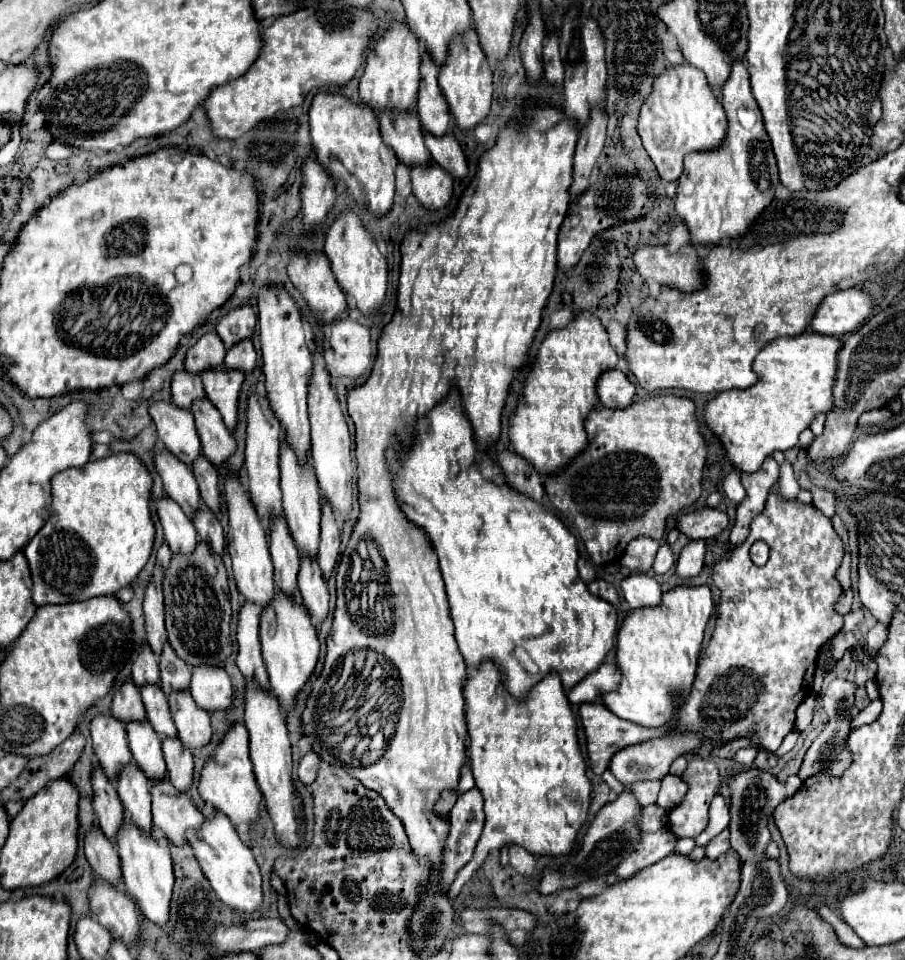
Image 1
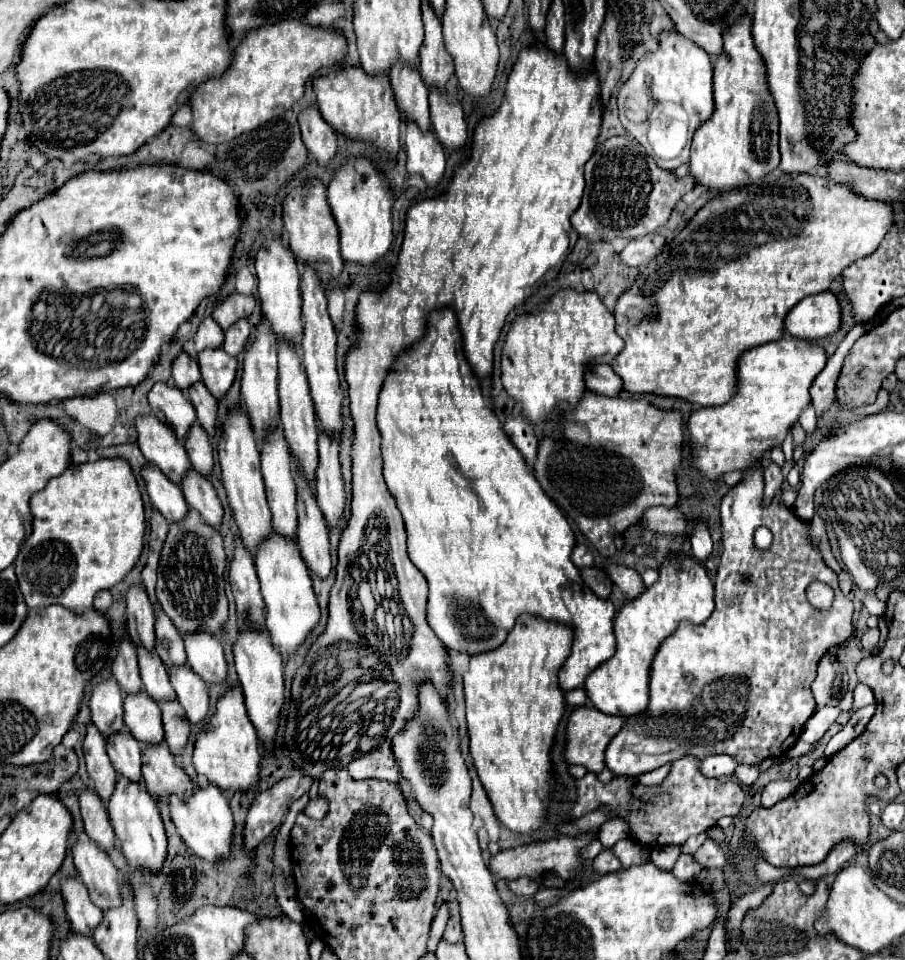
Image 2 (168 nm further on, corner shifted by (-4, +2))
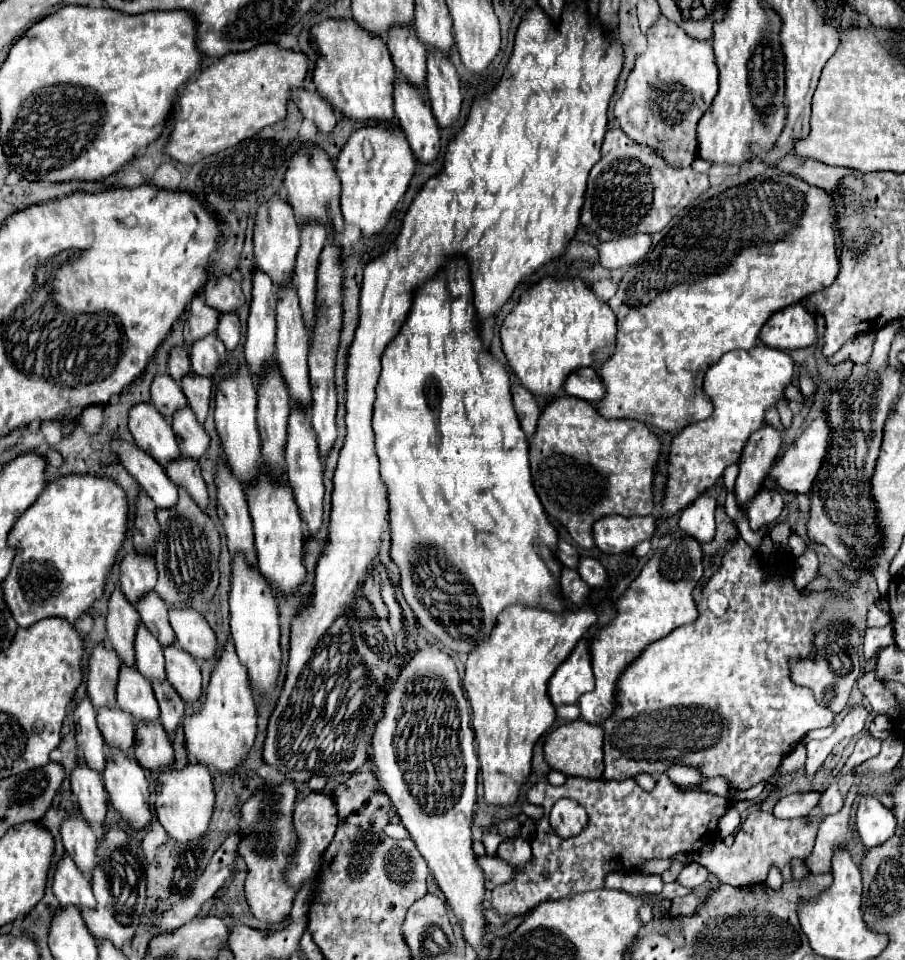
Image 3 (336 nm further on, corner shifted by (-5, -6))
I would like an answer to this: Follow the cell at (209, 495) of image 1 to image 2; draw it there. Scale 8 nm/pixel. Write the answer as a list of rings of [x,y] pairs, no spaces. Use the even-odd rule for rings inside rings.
[[[193,423],[193,427],[189,427],[189,435],[185,437],[185,449],[191,459],[191,467],[201,475],[209,477],[213,467],[213,449],[207,431],[199,423]]]

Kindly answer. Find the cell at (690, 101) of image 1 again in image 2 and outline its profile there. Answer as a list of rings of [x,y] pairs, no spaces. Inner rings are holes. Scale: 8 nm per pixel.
[[[675,29],[663,31],[659,49],[641,57],[617,93],[619,119],[661,169],[677,169],[689,161],[695,129],[713,113],[713,65],[705,49]]]

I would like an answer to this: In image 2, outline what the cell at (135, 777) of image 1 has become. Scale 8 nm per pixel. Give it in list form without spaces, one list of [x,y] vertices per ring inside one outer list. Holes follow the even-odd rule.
[[[127,729],[121,731],[121,735],[107,739],[107,753],[117,773],[127,779],[141,781],[141,743],[137,743]]]

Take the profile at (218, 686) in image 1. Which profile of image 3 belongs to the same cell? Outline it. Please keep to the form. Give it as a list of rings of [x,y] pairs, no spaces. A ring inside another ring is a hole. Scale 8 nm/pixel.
[[[168,607],[170,625],[176,633],[176,645],[190,653],[198,663],[210,661],[216,655],[216,635],[208,621],[190,609]]]

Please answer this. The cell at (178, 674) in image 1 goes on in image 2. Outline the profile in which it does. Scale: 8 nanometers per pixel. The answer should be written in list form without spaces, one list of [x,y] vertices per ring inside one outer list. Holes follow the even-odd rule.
[[[163,611],[155,615],[155,651],[159,653],[159,657],[167,667],[181,665],[187,661],[183,637]]]

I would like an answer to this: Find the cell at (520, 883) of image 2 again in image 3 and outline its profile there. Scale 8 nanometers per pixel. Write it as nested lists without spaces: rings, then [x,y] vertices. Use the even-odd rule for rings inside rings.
[[[662,773],[650,793],[642,791],[634,779],[590,781],[568,777],[564,785],[552,785],[542,779],[528,791],[528,801],[544,807],[544,819],[538,823],[536,835],[530,841],[532,859],[526,863],[526,871],[522,871],[514,883],[506,883],[492,891],[492,907],[500,915],[522,915],[544,901],[558,901],[576,893],[602,889],[604,875],[610,871],[634,871],[648,859],[696,853],[716,839],[718,819],[730,809],[730,799],[702,789],[680,787],[672,783],[666,773]],[[562,797],[578,801],[588,813],[588,825],[570,839],[558,837],[548,821],[552,805]]]

